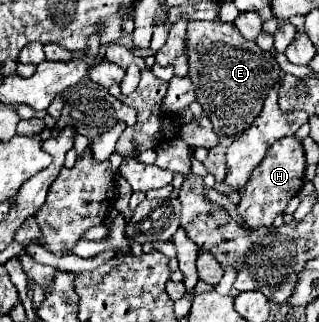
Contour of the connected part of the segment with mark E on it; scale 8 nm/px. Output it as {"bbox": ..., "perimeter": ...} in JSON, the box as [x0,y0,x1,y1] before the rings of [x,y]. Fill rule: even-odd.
{"bbox":[187,21,281,181],"perimeter":[[[191,21],[187,25],[187,59],[189,79],[197,93],[197,103],[203,107],[219,137],[219,145],[209,151],[203,165],[217,181],[225,179],[225,149],[233,143],[261,113],[267,91],[279,81],[281,69],[271,53],[257,47],[255,41],[241,37],[233,23]]]}

